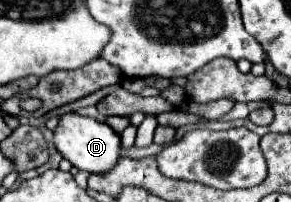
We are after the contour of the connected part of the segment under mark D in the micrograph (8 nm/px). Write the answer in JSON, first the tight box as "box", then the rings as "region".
{"box":[55,113,121,173],"region":[[[69,113],[61,117],[59,127],[55,129],[55,147],[77,169],[89,173],[109,173],[109,169],[113,169],[113,163],[121,159],[121,137],[109,125],[77,113]]]}

